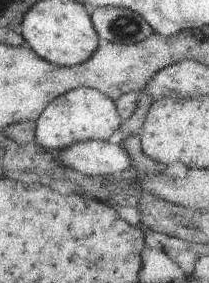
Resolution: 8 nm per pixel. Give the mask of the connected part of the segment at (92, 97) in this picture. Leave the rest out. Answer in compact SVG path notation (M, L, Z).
M75 88L52 99L44 107L35 120L35 141L54 154L77 142L112 140L120 125L121 120L112 100L91 88Z

